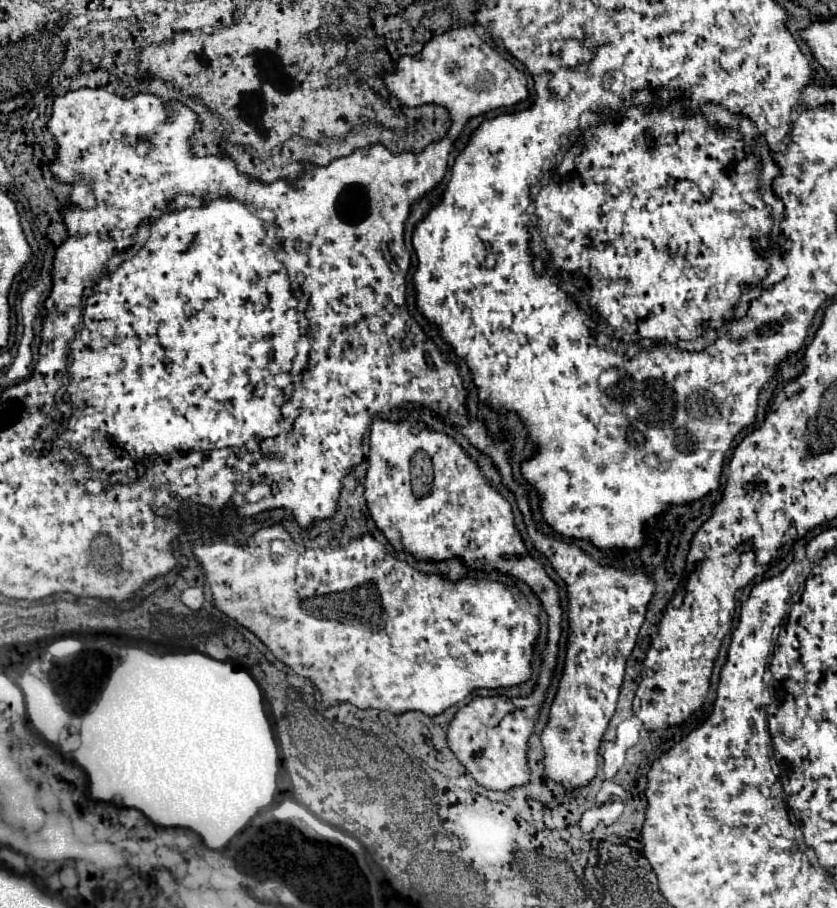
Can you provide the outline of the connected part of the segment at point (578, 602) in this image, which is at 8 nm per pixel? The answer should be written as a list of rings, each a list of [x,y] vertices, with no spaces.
[[[464,423],[458,425],[458,429],[462,429],[462,435],[470,443],[478,443],[474,447],[492,459],[492,463],[500,471],[502,483],[514,493],[518,509],[528,527],[528,537],[532,539],[536,551],[552,563],[556,573],[566,583],[572,639],[566,651],[558,691],[550,705],[548,723],[540,735],[540,741],[544,747],[542,763],[546,777],[566,789],[584,787],[598,773],[598,747],[614,715],[616,699],[624,679],[626,659],[630,657],[640,625],[644,623],[646,605],[654,593],[654,581],[646,571],[624,571],[610,565],[600,565],[580,547],[538,533],[528,505],[526,489],[512,479],[512,469],[508,463],[508,443],[490,443],[486,429],[472,429],[462,425]]]

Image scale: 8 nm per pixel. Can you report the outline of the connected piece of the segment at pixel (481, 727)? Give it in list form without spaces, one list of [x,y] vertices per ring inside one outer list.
[[[474,697],[468,705],[460,707],[454,719],[448,725],[448,747],[456,755],[456,759],[464,765],[464,769],[474,777],[474,781],[486,789],[508,791],[512,787],[524,785],[530,777],[526,763],[528,737],[534,729],[534,721],[520,717],[516,713],[508,713],[496,727],[490,727],[490,717],[494,713],[492,697]]]

